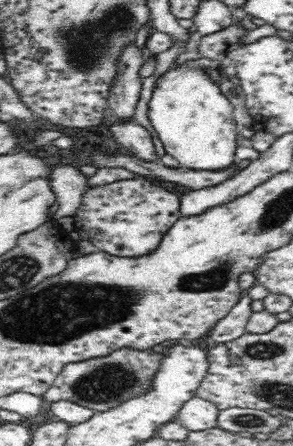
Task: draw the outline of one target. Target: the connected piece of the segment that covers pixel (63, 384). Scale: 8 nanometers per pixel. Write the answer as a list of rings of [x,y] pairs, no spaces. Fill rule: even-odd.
[[[120,348],[108,356],[90,358],[82,362],[72,362],[64,368],[56,380],[48,387],[43,398],[48,402],[67,400],[93,411],[109,411],[122,401],[148,390],[153,374],[159,369],[163,353],[154,353],[151,348],[131,350]]]

